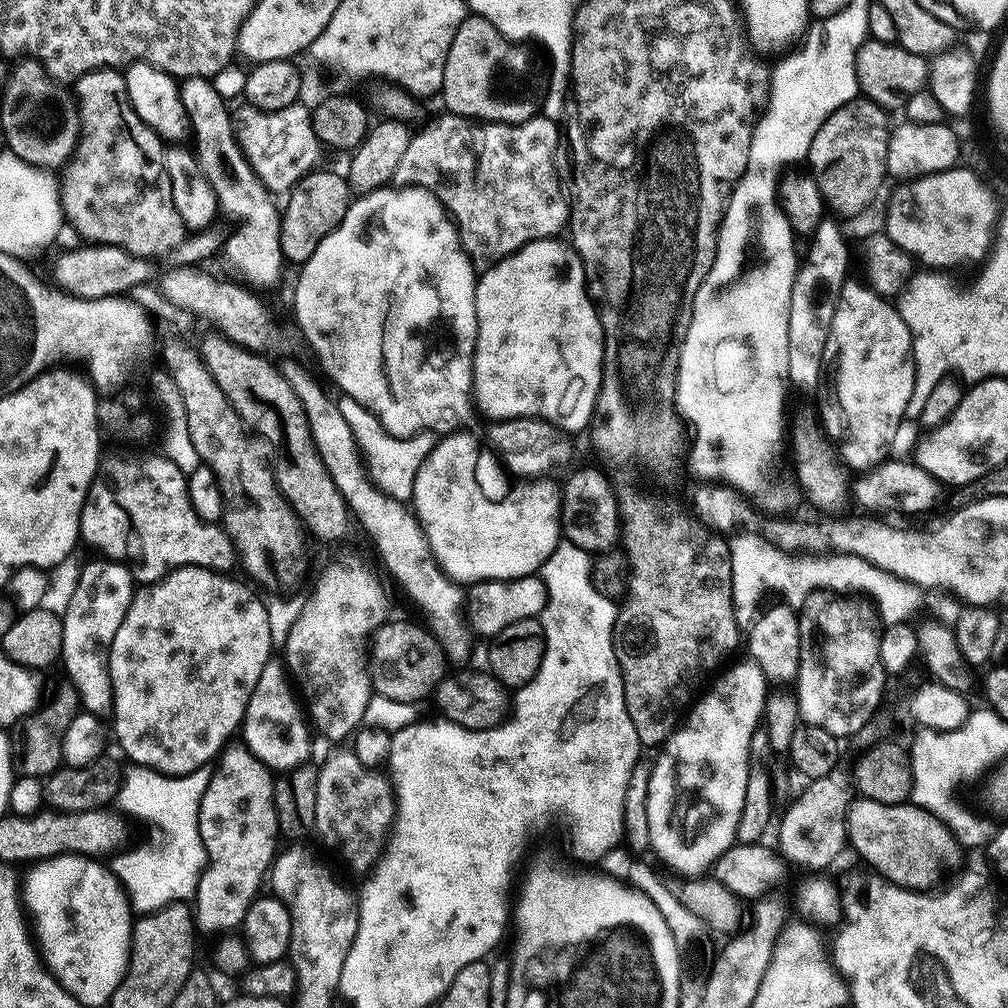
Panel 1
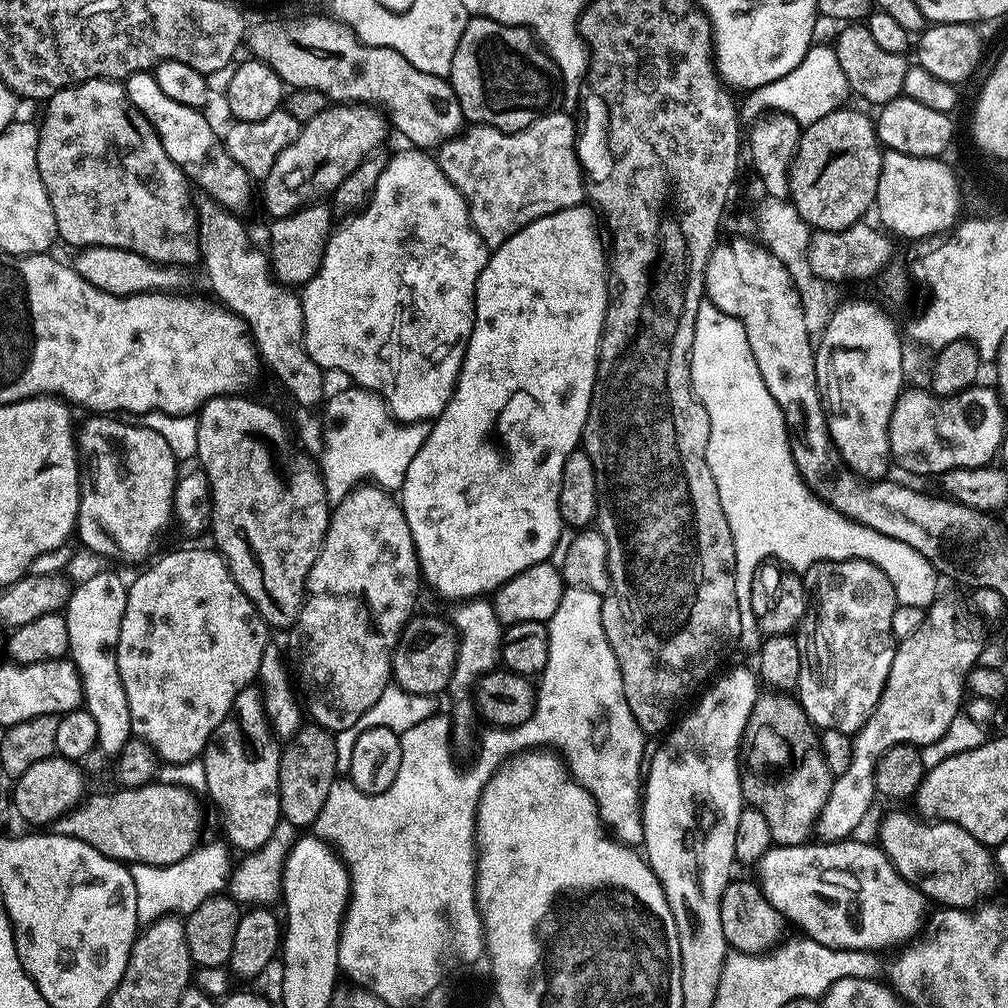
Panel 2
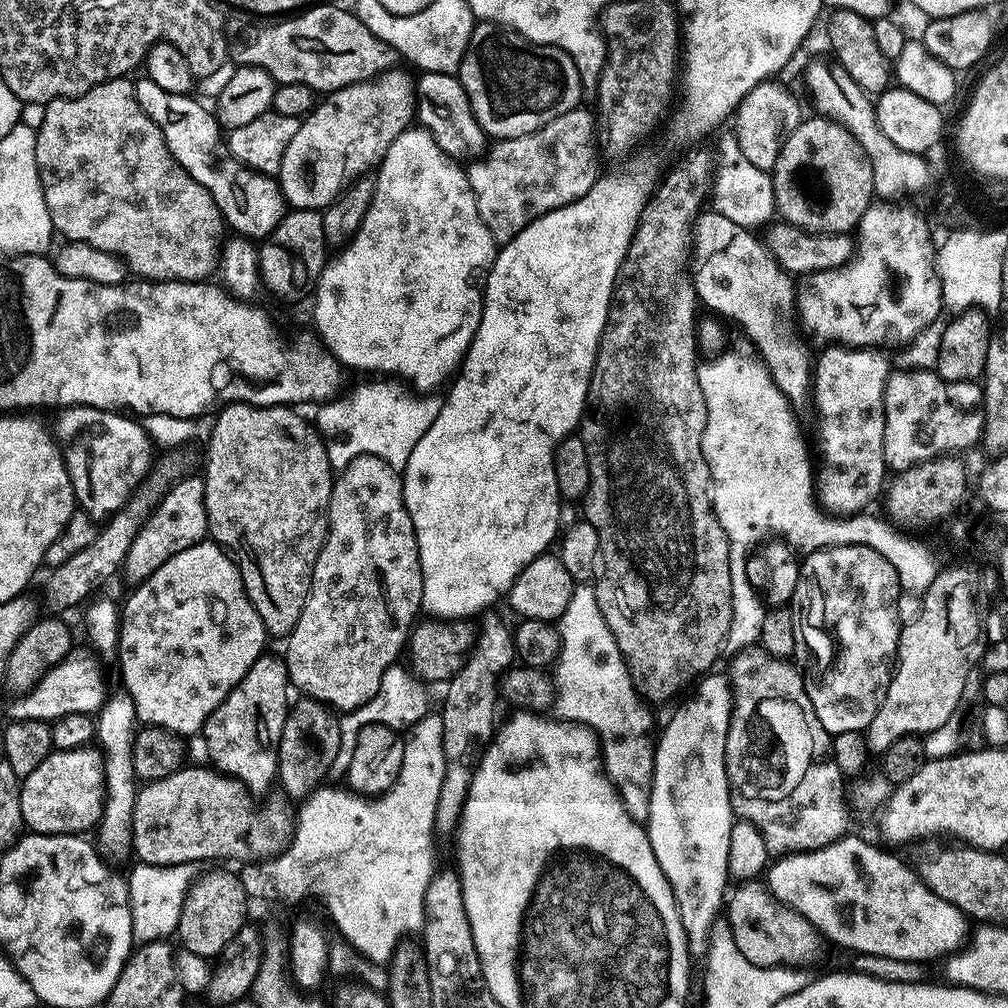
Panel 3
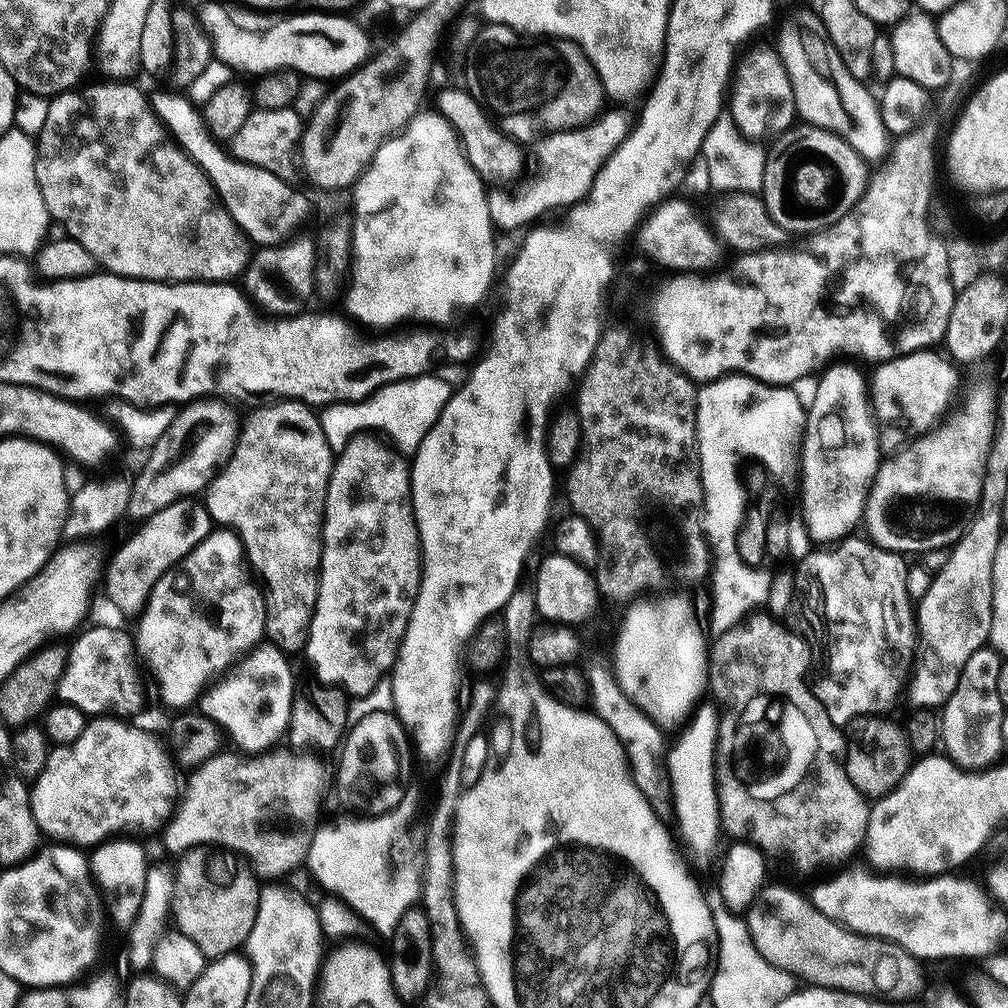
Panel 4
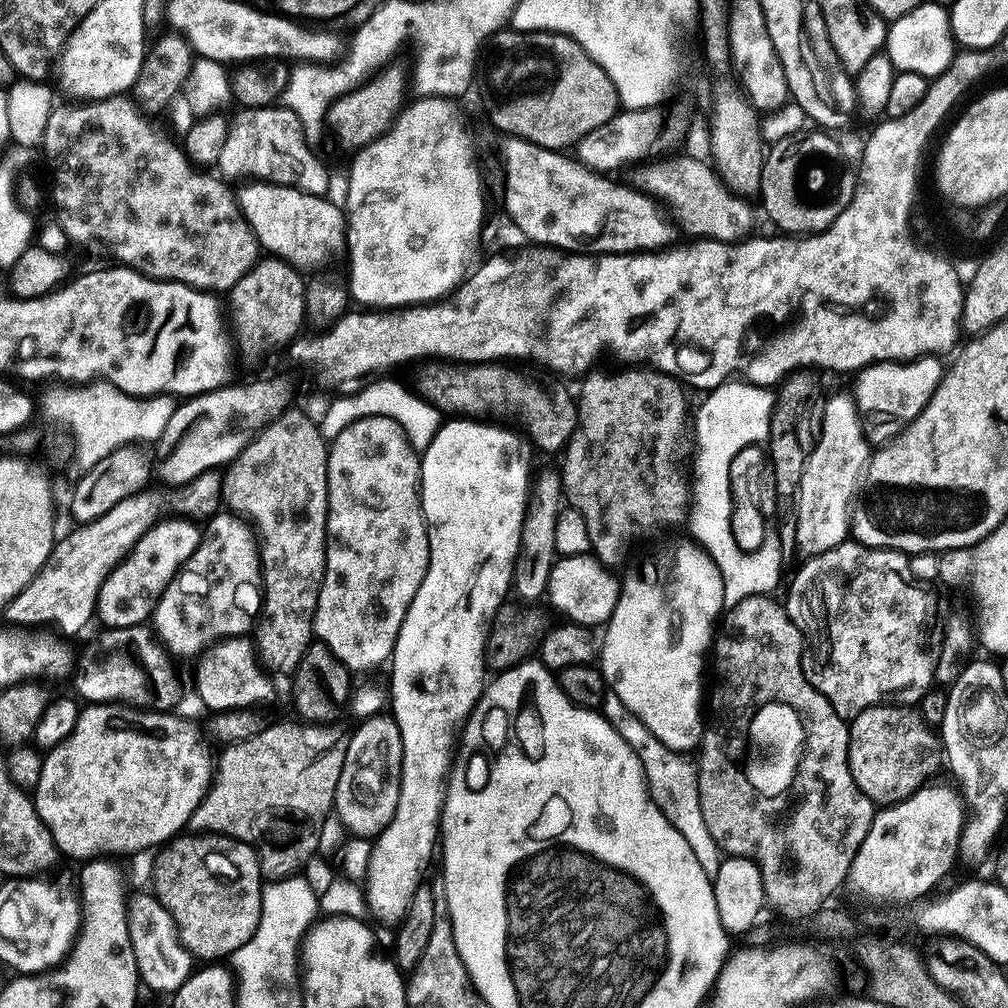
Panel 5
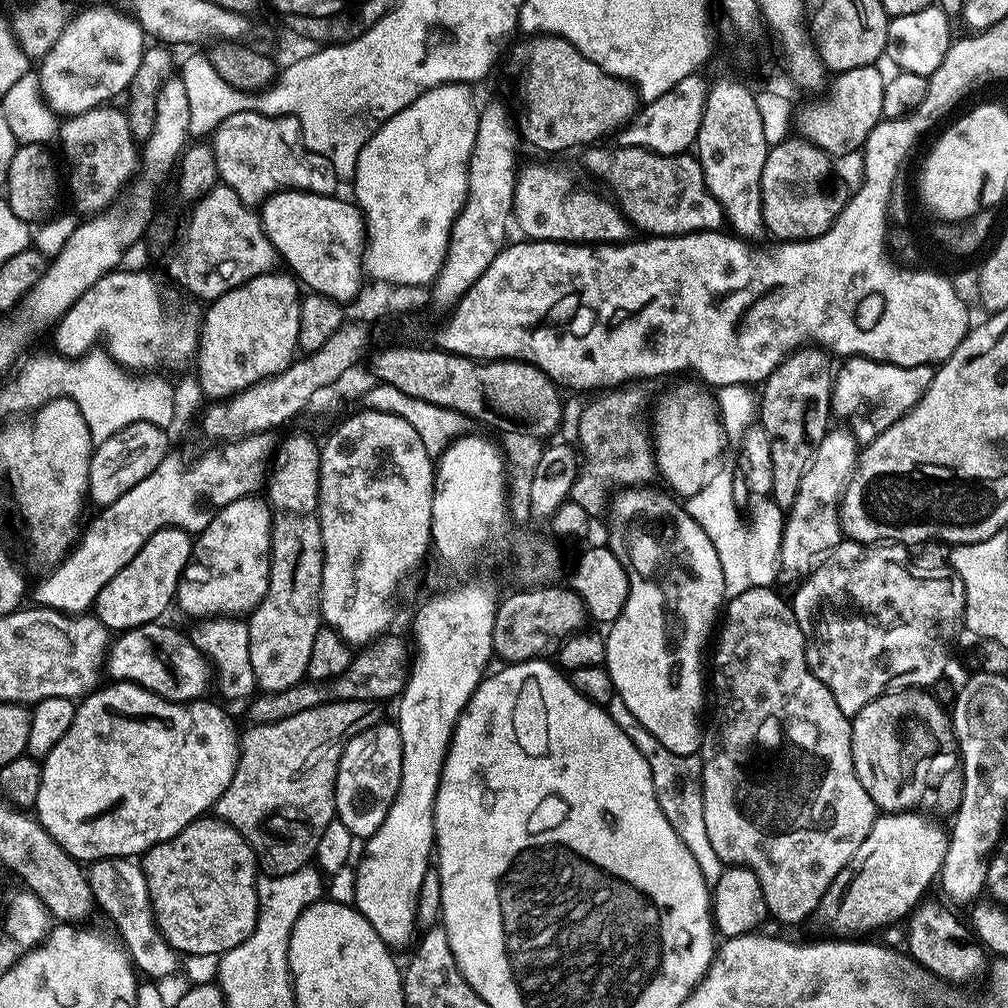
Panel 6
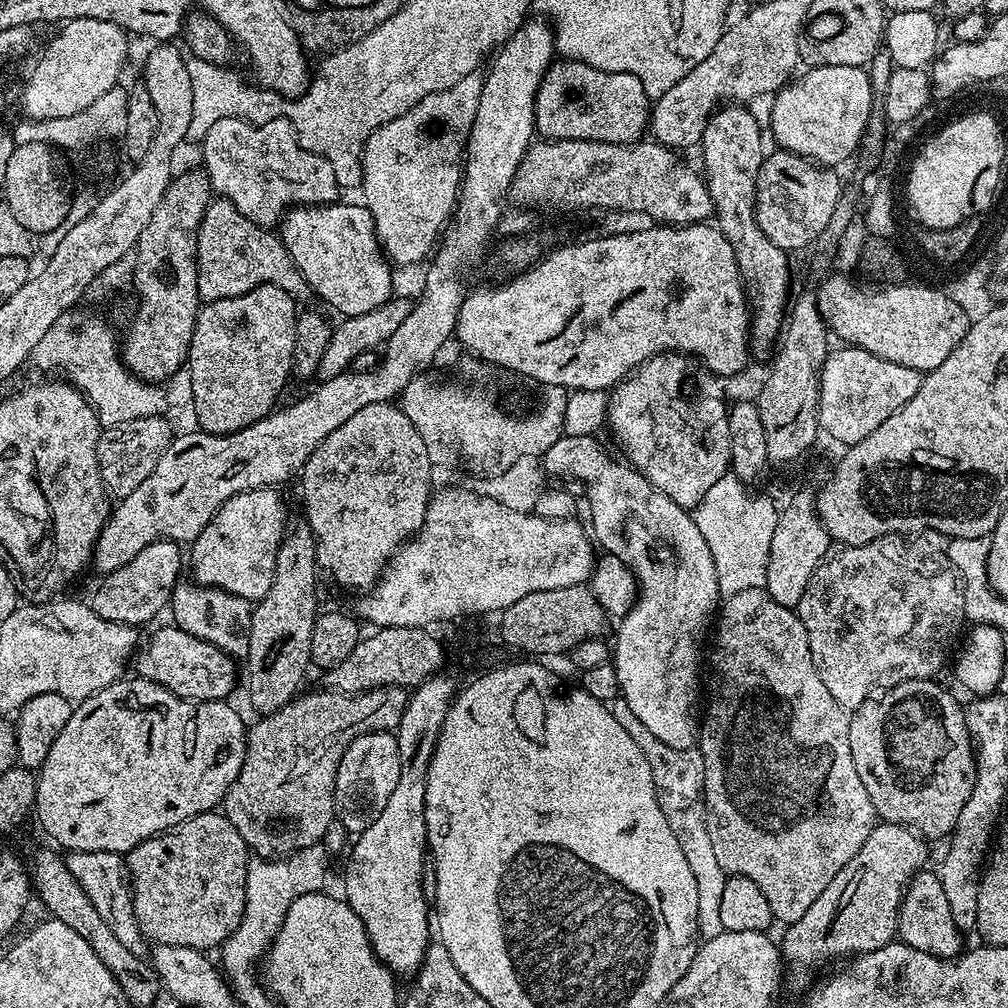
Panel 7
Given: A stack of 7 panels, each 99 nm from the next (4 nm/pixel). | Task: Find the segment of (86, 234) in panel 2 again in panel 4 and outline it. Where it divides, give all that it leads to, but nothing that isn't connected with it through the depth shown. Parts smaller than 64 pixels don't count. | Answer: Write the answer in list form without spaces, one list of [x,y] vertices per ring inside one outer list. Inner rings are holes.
[[[112,78],[109,84],[92,84],[89,88],[77,87],[71,92],[59,92],[48,100],[46,122],[39,133],[34,136],[36,142],[36,161],[34,174],[38,178],[38,190],[42,190],[42,202],[46,202],[46,210],[53,221],[56,220],[65,228],[67,235],[73,240],[82,242],[90,254],[94,254],[97,263],[114,276],[129,276],[132,280],[158,280],[161,282],[232,282],[248,267],[250,259],[250,241],[243,230],[234,222],[234,218],[226,210],[226,206],[216,193],[216,187],[210,182],[208,175],[198,167],[189,156],[180,149],[168,134],[168,129],[155,112],[149,97],[136,84],[128,84],[127,79]]]

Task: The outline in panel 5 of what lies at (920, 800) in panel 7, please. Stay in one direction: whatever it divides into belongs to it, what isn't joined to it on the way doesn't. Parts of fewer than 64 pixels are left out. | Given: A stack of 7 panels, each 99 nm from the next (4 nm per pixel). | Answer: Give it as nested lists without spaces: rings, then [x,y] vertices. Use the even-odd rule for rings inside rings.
[[[892,702],[875,704],[873,708],[862,710],[850,722],[848,730],[848,765],[854,782],[872,799],[873,805],[887,806],[897,800],[905,800],[908,795],[925,783],[932,772],[936,760],[932,755],[938,752],[938,740],[933,729],[925,724],[919,711],[908,708],[895,708]]]

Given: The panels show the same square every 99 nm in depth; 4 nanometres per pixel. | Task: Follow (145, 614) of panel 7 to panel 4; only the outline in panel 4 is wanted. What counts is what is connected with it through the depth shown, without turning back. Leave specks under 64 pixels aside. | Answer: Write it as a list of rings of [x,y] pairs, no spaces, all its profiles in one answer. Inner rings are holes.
[[[185,498],[176,500],[166,510],[158,510],[150,519],[143,521],[140,528],[112,558],[108,573],[103,573],[104,588],[108,591],[108,600],[120,612],[135,617],[143,612],[144,604],[150,598],[158,578],[171,568],[177,567],[198,542],[205,540],[214,531],[212,516],[208,507],[199,499]]]

